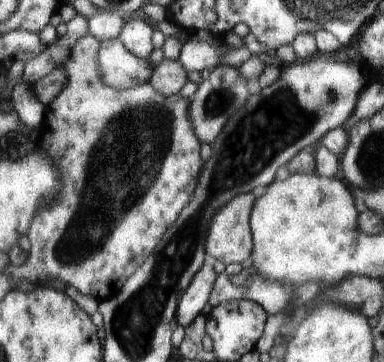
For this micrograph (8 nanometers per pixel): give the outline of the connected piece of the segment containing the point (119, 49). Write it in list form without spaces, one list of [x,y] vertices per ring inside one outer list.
[[[119,38],[101,41],[97,60],[101,80],[109,88],[133,89],[148,83],[153,75],[151,63],[134,56]]]

